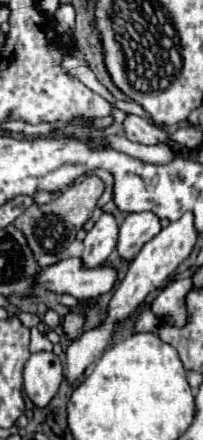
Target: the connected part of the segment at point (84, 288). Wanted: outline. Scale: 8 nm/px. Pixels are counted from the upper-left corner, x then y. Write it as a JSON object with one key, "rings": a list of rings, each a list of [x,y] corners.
{"rings":[[[63,259],[37,273],[35,287],[43,287],[57,295],[69,293],[75,299],[91,299],[111,291],[117,271],[111,267],[83,269],[81,259]]]}

